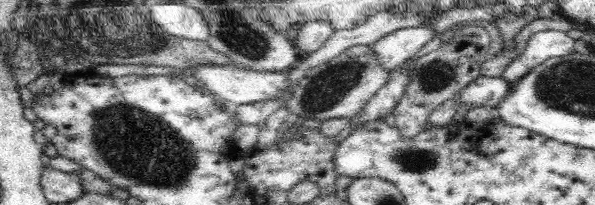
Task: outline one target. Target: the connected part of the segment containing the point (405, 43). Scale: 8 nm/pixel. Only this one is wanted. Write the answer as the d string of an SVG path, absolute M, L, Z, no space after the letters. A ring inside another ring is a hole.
M406 27L389 33L370 45L379 65L384 71L392 72L407 59L411 59L423 45L435 36L432 27Z

